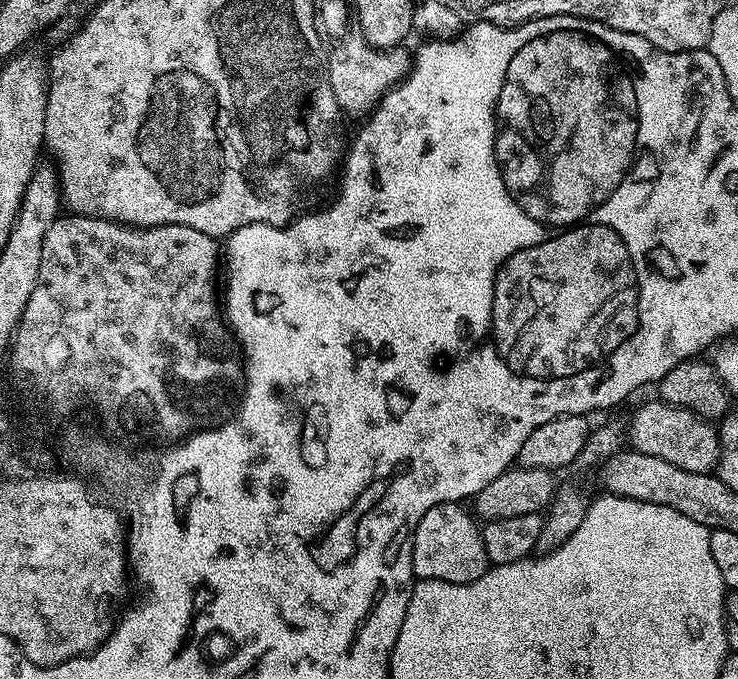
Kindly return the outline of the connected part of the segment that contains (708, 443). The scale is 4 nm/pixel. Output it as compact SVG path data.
M653 398L648 408L640 408L633 414L632 425L628 424L626 428L626 436L629 441L632 439L631 447L635 451L662 458L674 466L682 466L682 470L711 473L720 463L720 433L717 425L691 412L689 408L676 408L672 404L665 404L659 398Z

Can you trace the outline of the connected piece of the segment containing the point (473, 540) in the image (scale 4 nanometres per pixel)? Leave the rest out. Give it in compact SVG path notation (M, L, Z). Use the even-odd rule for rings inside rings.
M455 503L439 504L422 514L412 535L412 575L417 581L445 580L451 584L465 584L488 572L490 565L482 528L469 509L468 512Z

